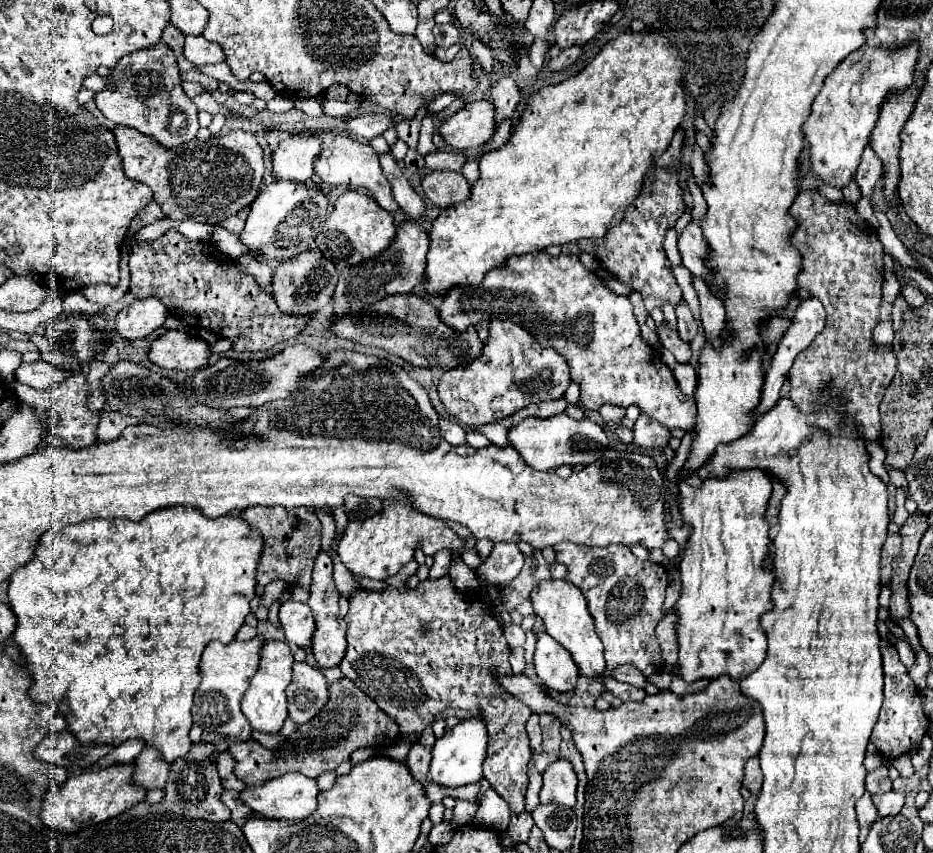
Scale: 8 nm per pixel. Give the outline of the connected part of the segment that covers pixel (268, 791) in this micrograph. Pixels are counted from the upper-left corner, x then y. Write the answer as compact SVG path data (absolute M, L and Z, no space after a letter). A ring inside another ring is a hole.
M286 773L282 777L274 777L274 779L266 781L266 785L246 787L240 793L240 797L248 807L252 807L256 817L300 821L314 813L314 801L316 801L318 793L320 793L320 789L318 789L316 779L308 779L306 775L298 775L298 773Z

